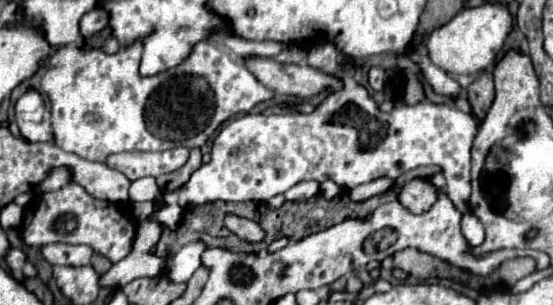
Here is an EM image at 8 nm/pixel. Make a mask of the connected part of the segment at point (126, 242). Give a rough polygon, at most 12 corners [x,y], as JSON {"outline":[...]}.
{"outline":[[79,184],[25,206],[23,242],[85,244],[111,264],[137,220]]}

